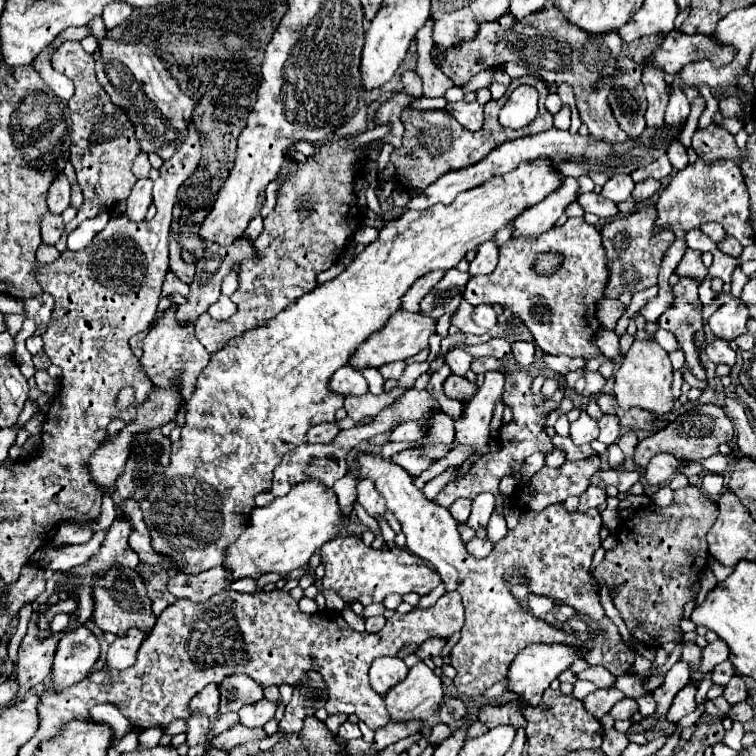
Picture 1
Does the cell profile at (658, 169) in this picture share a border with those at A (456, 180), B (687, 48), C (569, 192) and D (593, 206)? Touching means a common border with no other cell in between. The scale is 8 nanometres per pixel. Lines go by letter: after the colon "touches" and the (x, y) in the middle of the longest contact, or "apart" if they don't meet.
A: touches (648, 162)
B: apart
C: apart
D: apart

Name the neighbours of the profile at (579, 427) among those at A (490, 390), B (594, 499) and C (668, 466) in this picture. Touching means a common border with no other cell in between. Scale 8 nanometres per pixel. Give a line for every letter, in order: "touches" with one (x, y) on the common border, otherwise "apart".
A: apart
B: apart
C: apart

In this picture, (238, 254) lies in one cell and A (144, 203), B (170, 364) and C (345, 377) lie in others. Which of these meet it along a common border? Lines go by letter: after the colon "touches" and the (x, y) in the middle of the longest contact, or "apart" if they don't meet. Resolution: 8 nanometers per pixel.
A: apart
B: touches (180, 323)
C: apart

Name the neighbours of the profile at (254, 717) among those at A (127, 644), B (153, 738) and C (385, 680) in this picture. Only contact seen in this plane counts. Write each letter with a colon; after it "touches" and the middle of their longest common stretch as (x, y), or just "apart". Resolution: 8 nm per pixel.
A: apart
B: apart
C: apart

